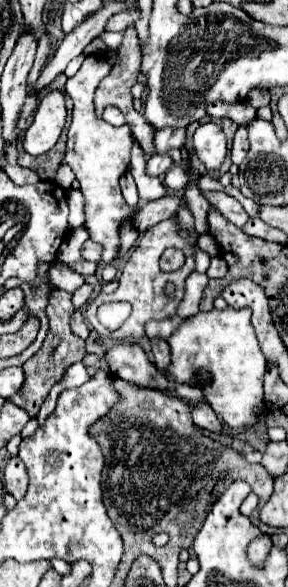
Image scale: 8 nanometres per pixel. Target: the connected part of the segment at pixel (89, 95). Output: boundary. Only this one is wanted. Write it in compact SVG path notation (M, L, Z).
M87 55L81 69L67 79L65 93L73 99L73 115L71 115L71 127L69 127L69 139L67 139L67 155L65 161L73 173L77 175L77 181L81 183L81 193L85 197L85 223L89 237L95 243L103 245L103 261L111 263L117 257L119 249L119 223L123 217L131 213L131 207L125 203L121 189L119 189L119 177L129 167L131 147L133 139L131 129L127 124L113 127L105 121L99 121L95 117L93 107L93 93L99 85L99 81L111 71L111 65L101 55Z

